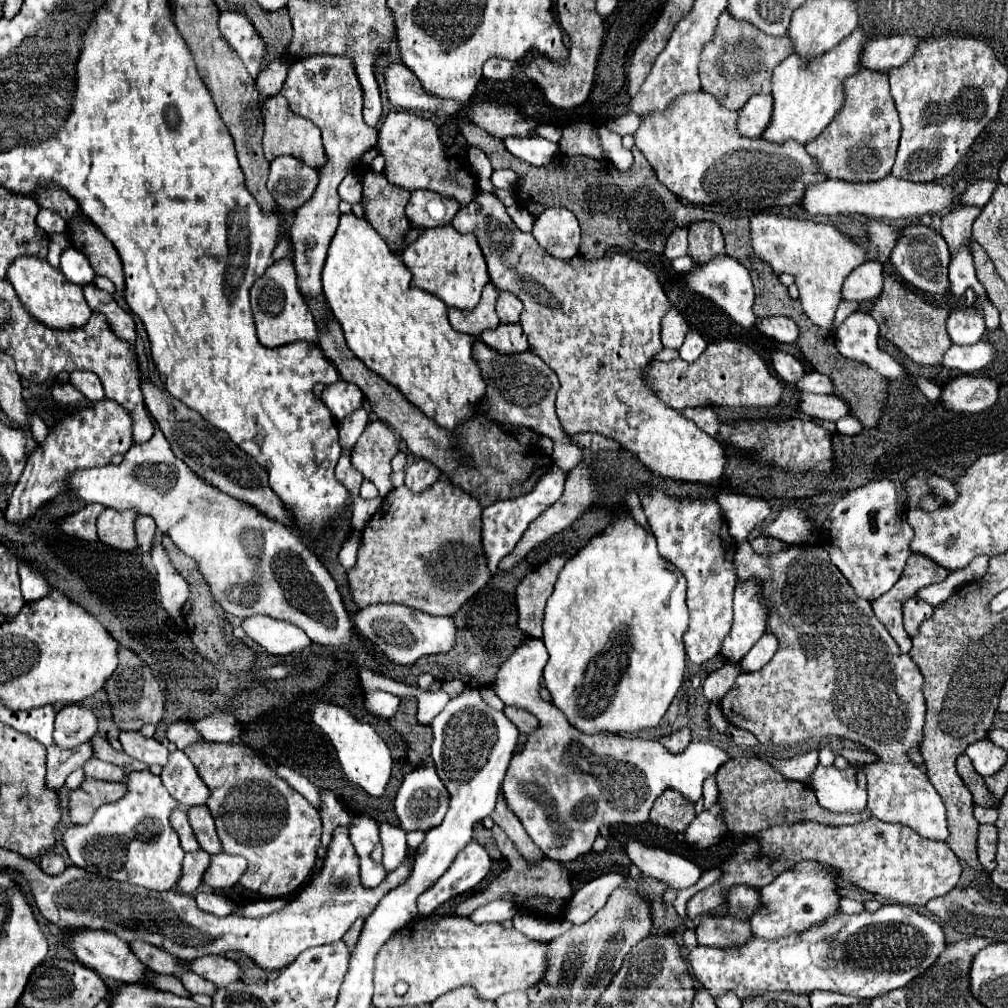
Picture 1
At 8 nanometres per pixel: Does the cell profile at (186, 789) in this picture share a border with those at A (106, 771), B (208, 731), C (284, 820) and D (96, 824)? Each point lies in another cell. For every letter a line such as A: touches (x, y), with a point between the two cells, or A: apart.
A: apart
B: apart
C: touches (199, 775)
D: touches (170, 794)

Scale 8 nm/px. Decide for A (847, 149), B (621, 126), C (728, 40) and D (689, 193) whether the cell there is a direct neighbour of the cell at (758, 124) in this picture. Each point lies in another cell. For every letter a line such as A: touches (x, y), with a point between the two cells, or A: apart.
A: apart
B: apart
C: touches (752, 96)
D: touches (742, 133)

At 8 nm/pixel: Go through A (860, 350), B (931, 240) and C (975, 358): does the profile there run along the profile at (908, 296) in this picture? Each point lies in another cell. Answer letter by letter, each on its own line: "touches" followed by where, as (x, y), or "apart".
A: touches (876, 322)
B: touches (920, 292)
C: touches (944, 353)

